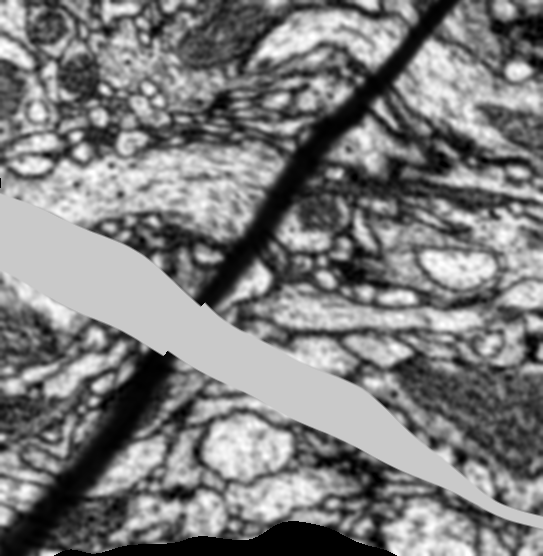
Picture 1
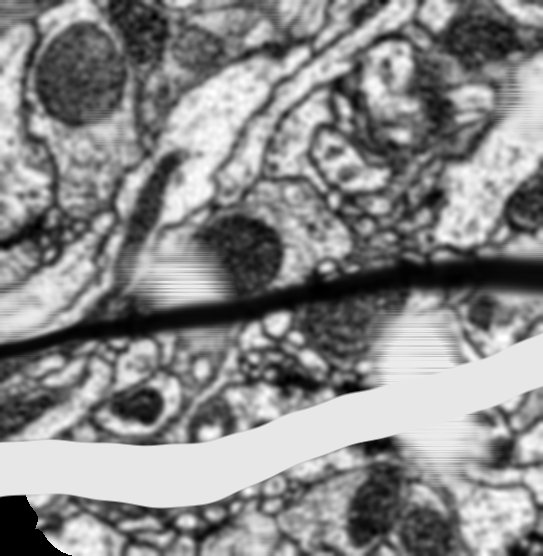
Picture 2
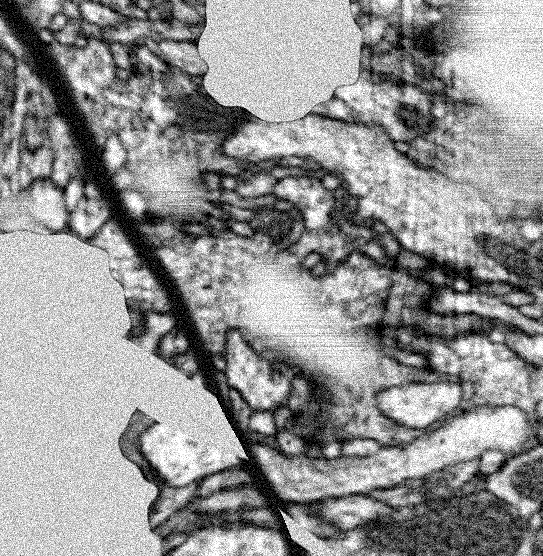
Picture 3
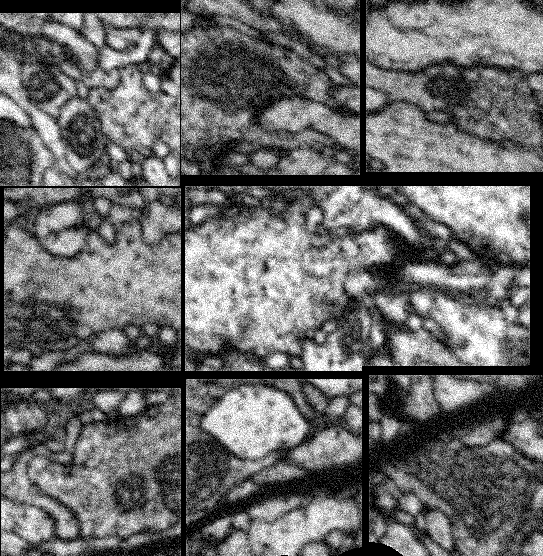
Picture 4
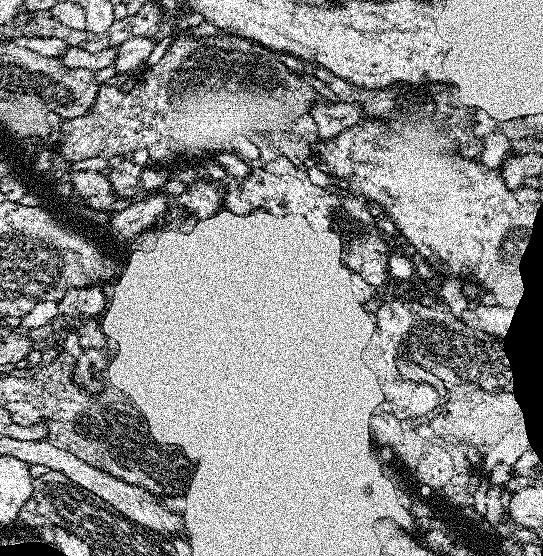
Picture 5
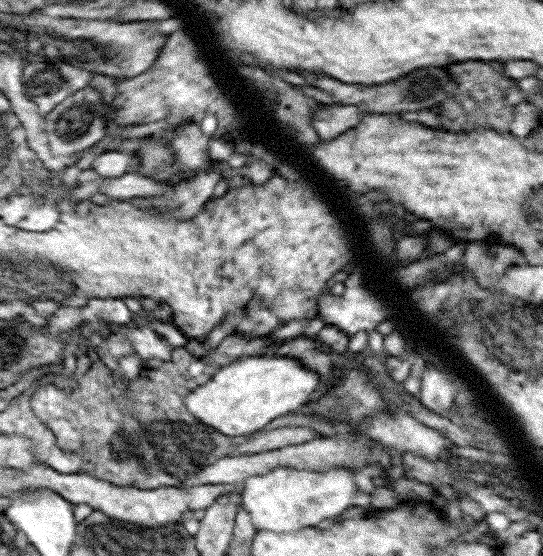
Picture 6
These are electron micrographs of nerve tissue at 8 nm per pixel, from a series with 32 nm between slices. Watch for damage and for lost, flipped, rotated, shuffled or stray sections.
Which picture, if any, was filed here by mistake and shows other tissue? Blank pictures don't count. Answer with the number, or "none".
2

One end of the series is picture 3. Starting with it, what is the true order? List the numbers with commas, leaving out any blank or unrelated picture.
3, 1, 4, 6, 5

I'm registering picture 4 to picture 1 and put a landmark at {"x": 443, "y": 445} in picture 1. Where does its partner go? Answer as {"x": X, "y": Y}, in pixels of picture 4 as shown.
{"x": 412, "y": 499}

